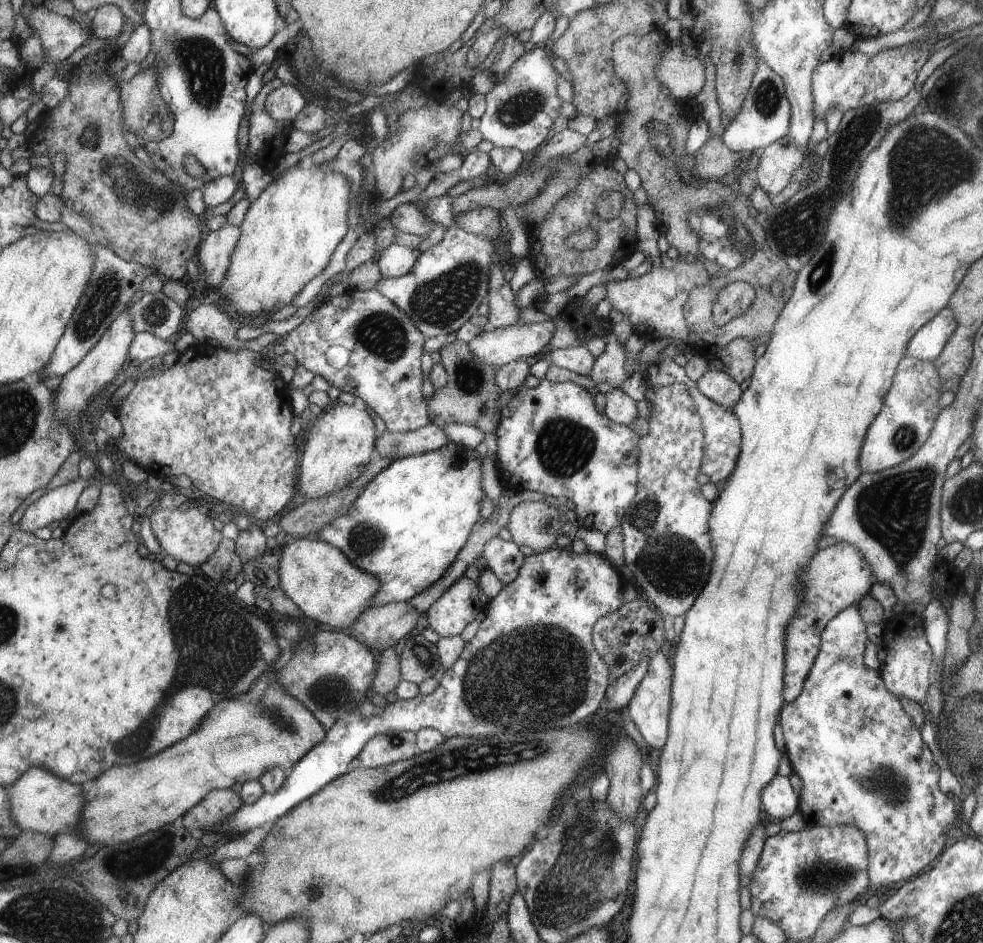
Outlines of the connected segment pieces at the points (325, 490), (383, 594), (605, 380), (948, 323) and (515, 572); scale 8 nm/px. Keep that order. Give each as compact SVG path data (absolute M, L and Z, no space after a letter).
M336 401L319 416L308 434L300 466L299 492L306 501L325 498L354 483L372 461L376 428L372 416L356 406Z
M448 441L444 446L436 450L393 461L389 467L383 472L380 472L372 482L365 487L360 497L357 497L357 500L349 507L349 510L343 516L338 516L336 519L333 519L333 522L328 524L324 529L321 529L314 538L330 543L331 546L338 547L355 566L360 567L369 574L377 576L376 578L380 580L380 590L376 592L375 598L372 598L370 607L409 601L423 590L426 590L429 586L432 586L437 580L440 580L442 575L448 570L448 567L456 560L458 553L462 550L470 533L480 520L482 500L484 500L484 492L482 492L482 460L480 460L477 452L472 447Z
M610 330L608 338L605 338L606 350L601 356L595 358L589 377L604 389L619 389L628 379L625 366L624 344L616 338L613 330Z
M947 306L936 314L920 331L910 340L907 355L920 361L933 362L948 340L955 334L957 321L952 310Z
M492 537L483 548L486 568L489 568L503 585L510 584L519 576L526 557L514 541L504 541L500 537Z

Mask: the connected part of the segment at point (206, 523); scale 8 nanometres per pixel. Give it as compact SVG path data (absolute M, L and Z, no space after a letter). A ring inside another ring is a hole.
M196 507L184 510L184 512L177 509L173 511L154 510L150 520L152 531L154 531L154 536L158 539L162 551L164 550L175 561L186 563L193 568L200 568L210 560L224 540L221 532L218 532L212 526L212 522L208 520L206 513L202 514Z

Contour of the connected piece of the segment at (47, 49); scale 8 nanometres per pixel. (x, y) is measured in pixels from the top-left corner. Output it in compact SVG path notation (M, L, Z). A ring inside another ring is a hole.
M44 4L35 6L25 20L41 36L41 45L48 64L64 62L88 38L88 33L79 23L48 10Z

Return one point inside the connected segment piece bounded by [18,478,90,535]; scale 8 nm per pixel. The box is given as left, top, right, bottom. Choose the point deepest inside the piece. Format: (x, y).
(58, 503)

